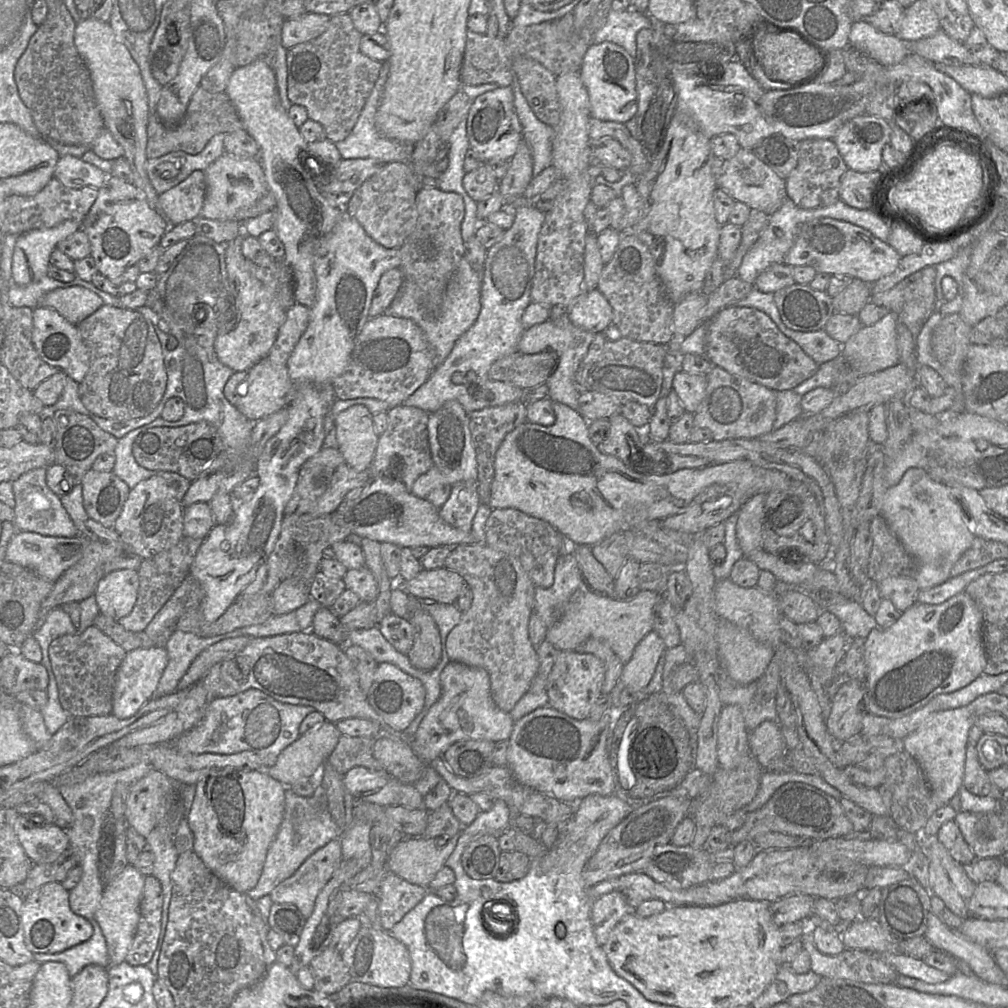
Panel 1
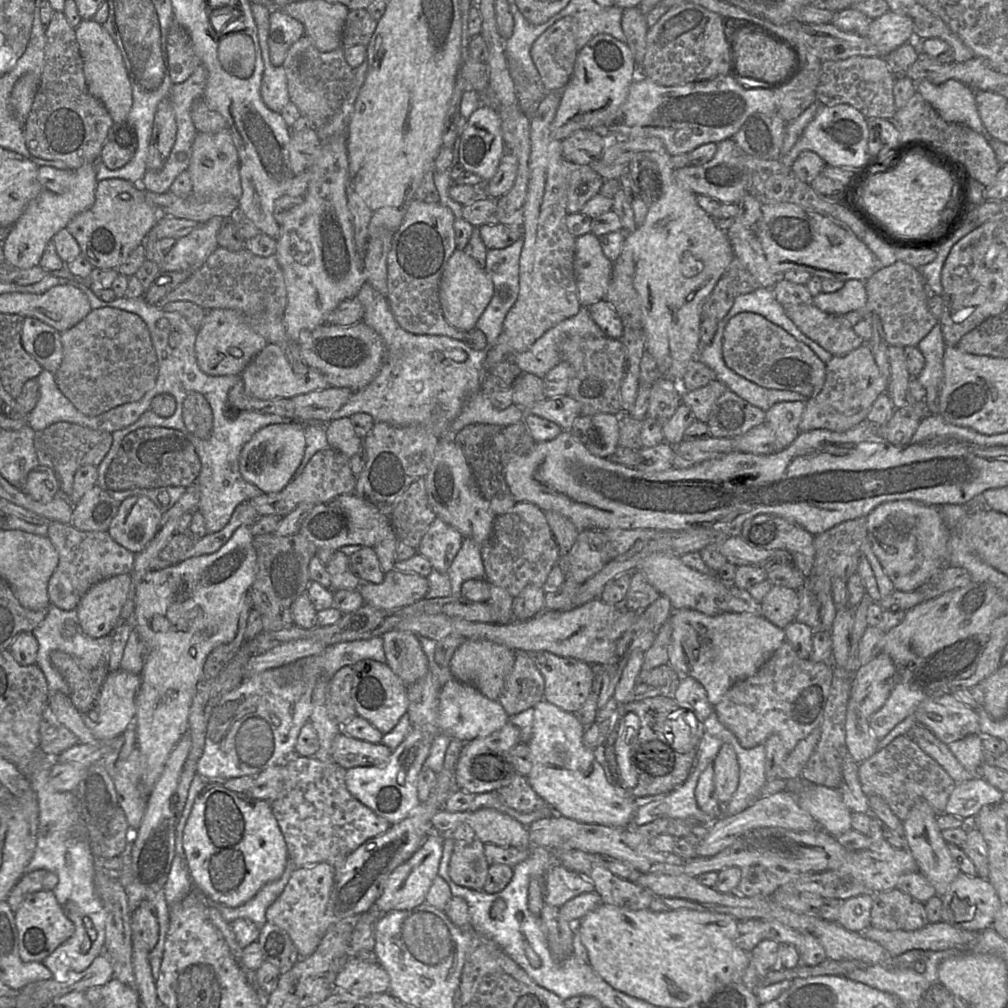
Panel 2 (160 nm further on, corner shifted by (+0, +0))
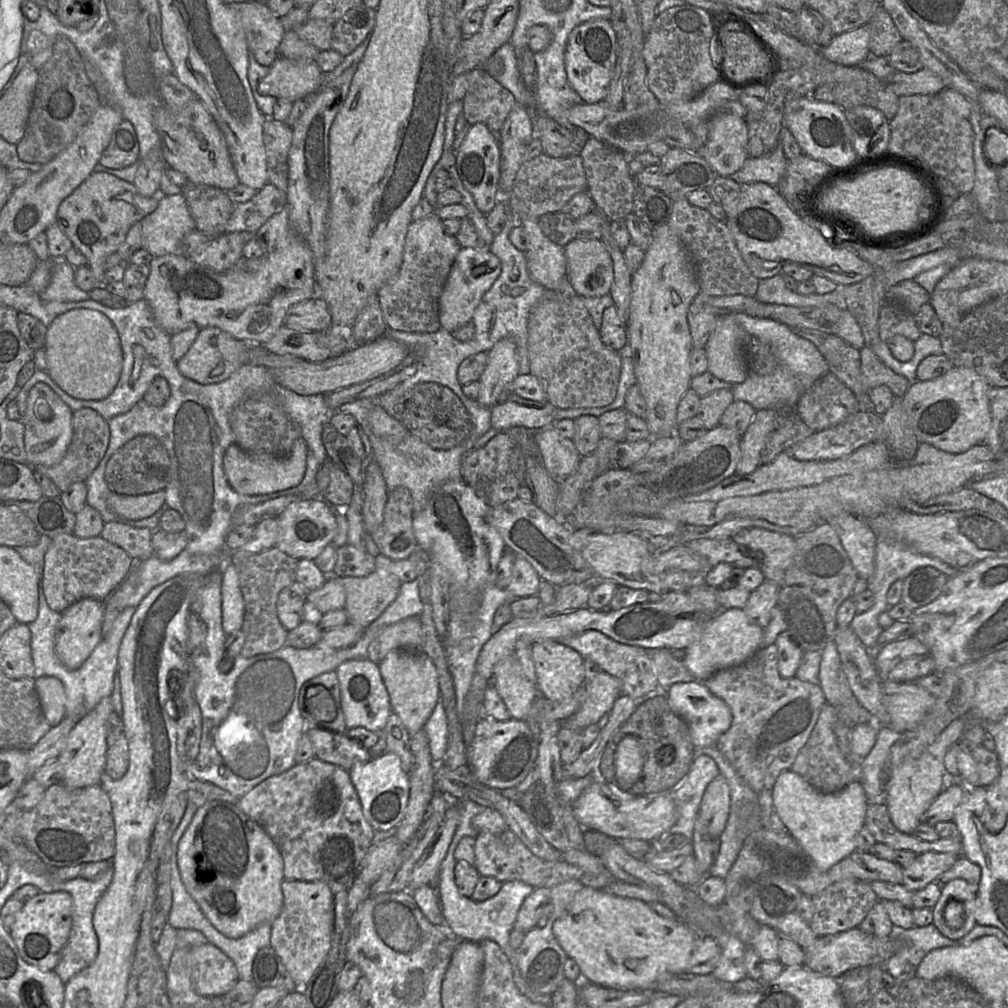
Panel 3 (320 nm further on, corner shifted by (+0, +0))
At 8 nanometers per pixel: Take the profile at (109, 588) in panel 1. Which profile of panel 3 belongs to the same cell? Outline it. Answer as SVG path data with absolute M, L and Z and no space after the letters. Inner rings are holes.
M83 598L64 610L55 633L55 651L68 669L76 669L102 639L104 601Z

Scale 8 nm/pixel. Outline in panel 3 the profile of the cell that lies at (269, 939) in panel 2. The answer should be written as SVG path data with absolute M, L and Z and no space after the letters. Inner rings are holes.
M270 945L256 954L252 965L252 978L258 989L278 987L289 992L297 989L282 960Z

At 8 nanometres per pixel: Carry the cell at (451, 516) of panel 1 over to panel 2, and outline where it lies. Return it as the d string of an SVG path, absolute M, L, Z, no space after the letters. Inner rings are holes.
M436 517L421 540L418 554L425 557L435 571L447 573L464 539L458 530Z

